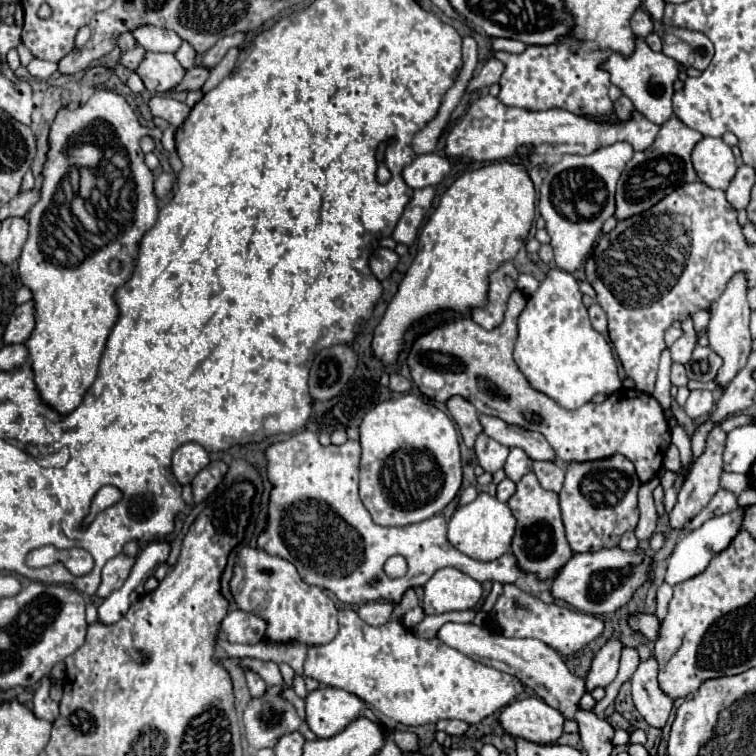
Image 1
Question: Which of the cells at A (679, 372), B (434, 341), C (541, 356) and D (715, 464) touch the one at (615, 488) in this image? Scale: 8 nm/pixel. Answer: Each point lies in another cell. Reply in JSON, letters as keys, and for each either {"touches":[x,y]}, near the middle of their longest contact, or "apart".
{"A":"apart","B":{"touches":[610,457]},"C":"apart","D":"apart"}

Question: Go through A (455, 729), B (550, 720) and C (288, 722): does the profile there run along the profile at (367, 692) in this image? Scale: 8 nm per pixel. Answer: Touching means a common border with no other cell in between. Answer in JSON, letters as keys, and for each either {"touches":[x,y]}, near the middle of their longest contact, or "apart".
{"A":{"touches":[451,718]},"B":{"touches":[511,702]},"C":"apart"}

